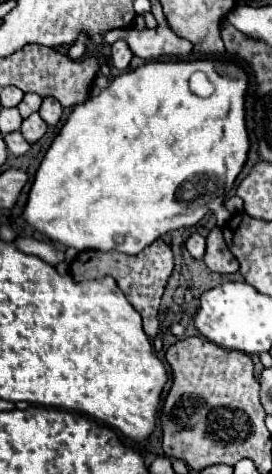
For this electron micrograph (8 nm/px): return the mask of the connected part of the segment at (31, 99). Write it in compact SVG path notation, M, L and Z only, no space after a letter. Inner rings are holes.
M27 93L25 97L23 97L23 101L19 103L19 113L21 113L21 117L29 117L31 113L35 113L35 111L39 111L39 107L41 107L41 97L39 95L35 95L35 93Z

